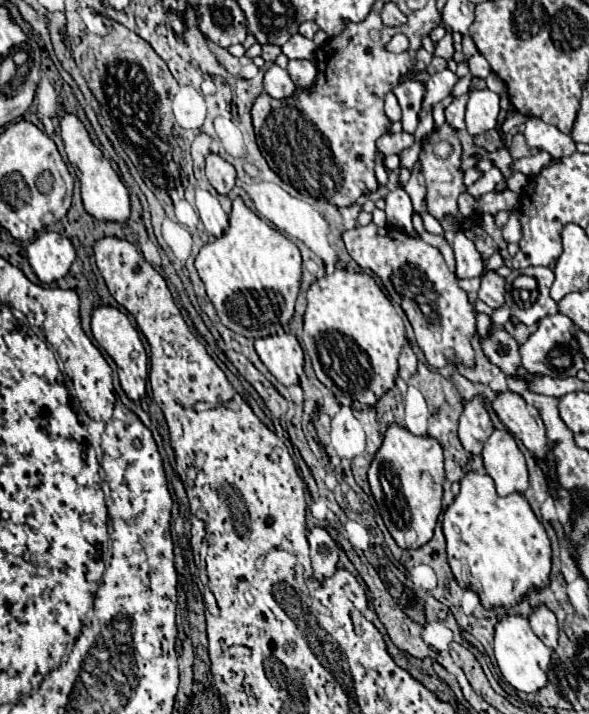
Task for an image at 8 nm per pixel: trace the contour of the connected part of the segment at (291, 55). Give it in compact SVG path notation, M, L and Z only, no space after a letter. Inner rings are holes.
M295 34L289 38L289 42L283 46L283 54L289 58L289 60L315 60L315 50L317 46L313 44L313 40L309 38L303 38L301 34Z

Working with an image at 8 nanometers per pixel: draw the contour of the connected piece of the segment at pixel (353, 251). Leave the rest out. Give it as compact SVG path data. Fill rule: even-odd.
M367 224L367 226L355 226L353 230L347 230L345 234L343 234L343 242L345 242L345 248L347 248L347 252L351 254L351 258L361 266L361 270L371 270L373 274L376 274L380 280L382 281L383 286L385 286L386 282L391 282L393 284L393 288L395 288L395 292L401 296L401 308L403 308L403 312L407 314L407 318L409 318L409 322L411 322L411 326L413 326L413 330L415 330L415 338L417 338L417 344L419 344L419 348L423 350L423 354L425 354L425 358L427 358L427 362L429 362L429 366L433 366L433 368L443 368L445 366L445 362L449 364L463 364L463 366L467 366L472 368L475 365L474 359L474 351L473 346L471 346L471 340L473 340L473 336L475 336L475 330L477 330L477 310L475 310L475 304L469 300L469 296L467 296L467 292L459 286L459 282L457 282L457 276L447 268L447 264L445 264L445 260L443 260L443 256L441 256L441 252L437 250L437 248L433 248L433 246L429 246L429 244L425 244L421 238L411 238L411 236L407 236L407 234L399 234L397 230L391 230L391 228L381 228L381 226L377 226L377 224Z

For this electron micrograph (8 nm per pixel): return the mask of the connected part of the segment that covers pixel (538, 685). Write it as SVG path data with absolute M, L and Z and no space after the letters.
M507 616L499 620L495 628L495 658L503 678L519 692L539 692L547 686L547 672L553 658L553 650L547 648L531 630L529 622L521 616Z

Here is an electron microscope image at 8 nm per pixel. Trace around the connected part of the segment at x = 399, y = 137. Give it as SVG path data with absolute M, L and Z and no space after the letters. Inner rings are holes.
M403 132L403 134L383 134L377 142L379 150L389 156L389 154L399 154L403 148L411 146L413 144L413 136Z

